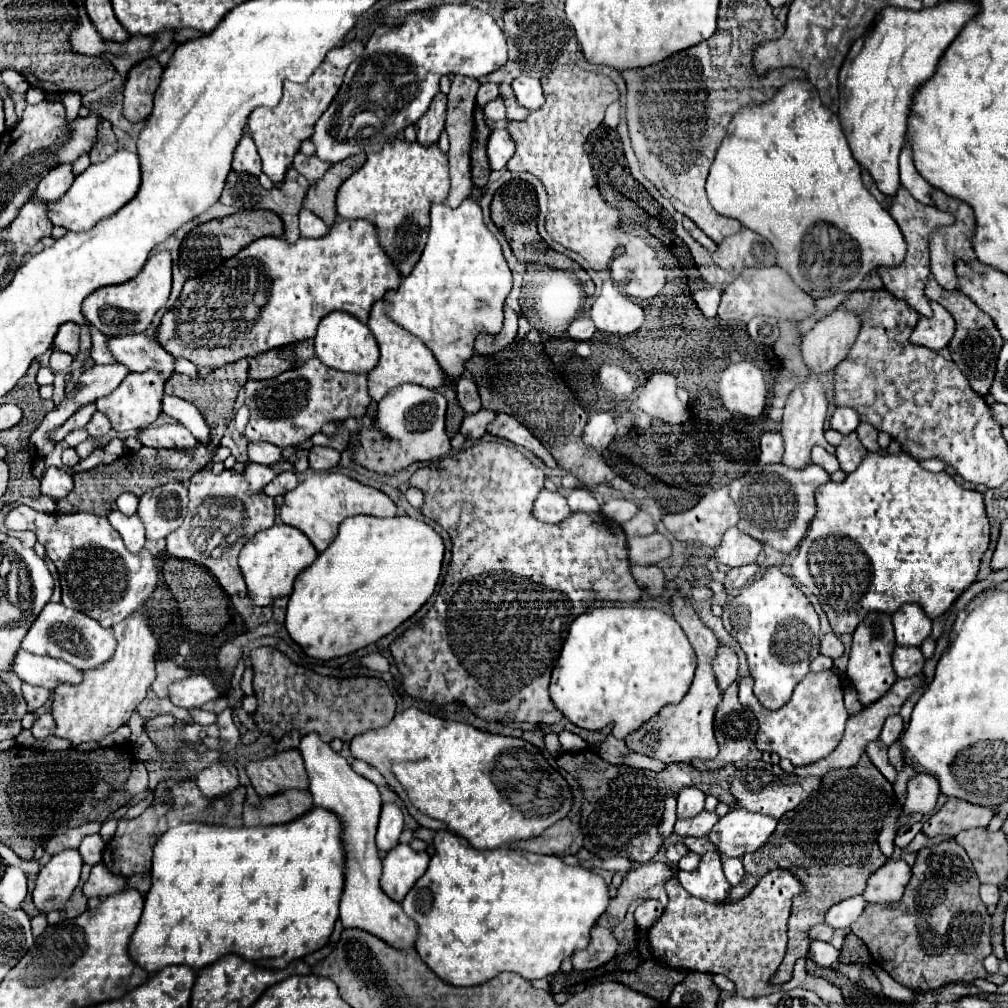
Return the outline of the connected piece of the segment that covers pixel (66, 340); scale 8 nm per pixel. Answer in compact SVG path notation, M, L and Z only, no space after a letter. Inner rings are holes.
M65 322L59 326L59 332L55 334L53 346L67 352L67 354L77 354L79 350L79 326L75 322Z

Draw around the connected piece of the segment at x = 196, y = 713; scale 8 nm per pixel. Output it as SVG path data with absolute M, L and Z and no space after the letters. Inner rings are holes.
M189 710L190 715L192 716L195 723L208 726L211 724L215 724L217 722L217 714L215 712L207 712L207 710Z

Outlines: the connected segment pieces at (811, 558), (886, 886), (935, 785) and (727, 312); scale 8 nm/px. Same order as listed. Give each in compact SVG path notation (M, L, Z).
M869 454L859 466L855 472L851 472L841 484L835 484L835 482L827 482L823 484L823 488L819 488L819 492L815 492L815 500L817 500L817 514L809 526L809 532L805 534L805 538L801 540L799 548L797 548L797 554L793 558L793 564L791 564L791 576L803 584L811 594L817 596L821 608L825 610L827 618L829 618L829 624L833 628L833 632L837 636L841 634L853 634L855 628L859 626L859 622L869 614L869 612L885 612L885 614L893 614L899 606L903 604L917 604L923 608L923 612L935 620L939 616L943 616L951 604L975 582L977 578L977 572L979 572L979 562L981 562L981 556L983 552L987 550L989 546L989 520L985 516L985 506L983 506L983 494L977 492L977 490L967 490L963 486L959 486L949 474L945 472L939 472L939 474L933 474L929 470L923 470L919 466L919 462L909 456L909 454Z
M889 860L867 880L863 892L867 902L897 902L911 880L911 866L905 860Z
M921 772L913 776L907 782L907 800L903 810L907 814L911 812L921 812L921 814L931 814L935 804L939 800L939 782L935 776Z
M753 266L743 268L739 276L725 288L721 304L719 304L719 318L721 320L739 320L749 322L755 316L773 316L783 320L803 320L813 314L813 298L803 292L793 278L779 266Z

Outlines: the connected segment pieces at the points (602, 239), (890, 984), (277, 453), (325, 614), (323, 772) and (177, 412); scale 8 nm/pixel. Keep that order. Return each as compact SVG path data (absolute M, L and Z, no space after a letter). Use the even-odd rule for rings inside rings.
M553 70L551 74L541 78L543 84L543 92L545 92L545 104L531 112L531 116L523 122L509 122L507 130L513 136L515 144L517 144L517 152L515 156L509 160L509 170L525 170L535 174L547 194L549 194L549 214L547 214L547 222L545 228L551 234L551 238L555 242L559 242L565 248L571 248L575 252L579 252L593 270L605 270L607 264L613 260L613 252L619 244L623 244L623 236L627 236L627 232L619 226L619 212L615 208L611 208L603 196L599 194L599 188L593 180L593 168L589 162L589 156L585 154L585 140L587 136L603 122L603 114L607 110L607 106L611 102L615 102L619 98L619 90L615 86L615 82L611 82L605 76L597 76L593 72L585 72L585 70Z
M875 966L875 974L877 974L877 978L879 978L881 986L883 986L883 994L887 998L899 1000L899 1002L913 1002L915 1000L915 992L909 990L909 988L905 988L905 986L901 986L899 982L895 982L883 968Z
M251 442L249 444L249 460L265 466L273 466L281 460L281 448L275 448L267 442Z
M351 516L339 524L339 534L331 546L305 568L295 582L287 604L287 632L305 648L305 652L319 660L331 660L351 654L377 642L381 636L393 632L401 622L411 618L435 592L445 542L439 532L429 524L409 516L377 518L377 516Z
M309 732L301 738L299 752L305 762L309 792L313 794L313 804L323 806L327 810L335 810L335 814L345 820L345 850L347 850L347 872L345 872L345 890L341 896L339 918L345 928L365 930L395 950L409 952L415 948L417 940L417 924L411 920L401 904L393 902L379 888L381 876L381 860L375 846L375 832L381 814L381 798L379 790L373 782L359 776L349 762L335 752L327 742L319 738L317 732Z
M165 396L163 412L179 420L179 424L183 424L187 430L191 430L201 444L211 444L211 428L207 426L205 418L199 414L199 410L191 402L185 402L177 396Z

